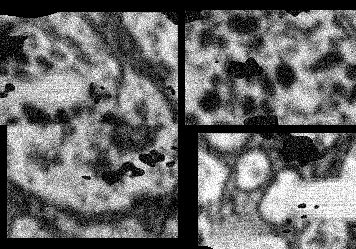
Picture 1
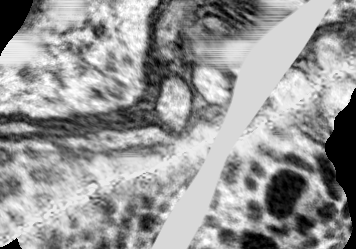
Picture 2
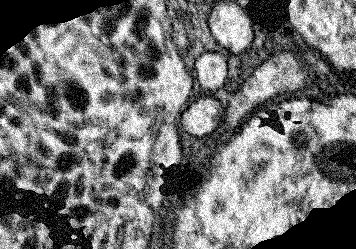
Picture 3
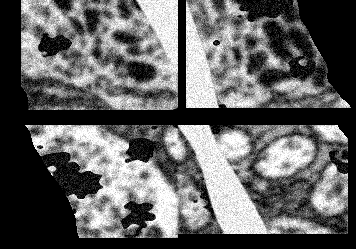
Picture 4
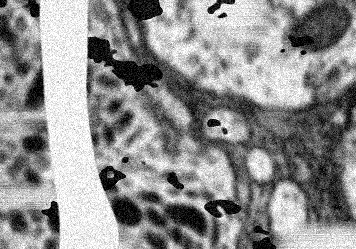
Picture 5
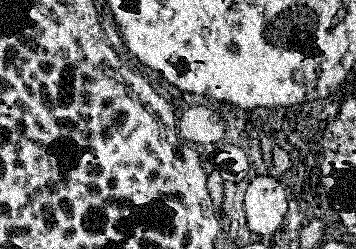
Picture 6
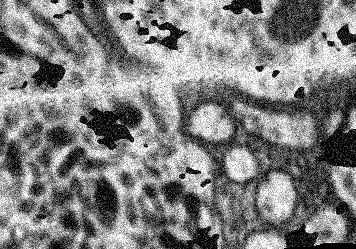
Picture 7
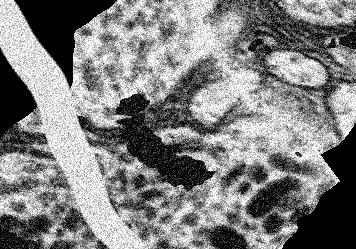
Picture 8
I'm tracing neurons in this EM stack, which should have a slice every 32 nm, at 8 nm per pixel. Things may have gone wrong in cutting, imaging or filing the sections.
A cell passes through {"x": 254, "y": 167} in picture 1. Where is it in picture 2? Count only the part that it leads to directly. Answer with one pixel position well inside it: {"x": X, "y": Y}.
{"x": 211, "y": 83}

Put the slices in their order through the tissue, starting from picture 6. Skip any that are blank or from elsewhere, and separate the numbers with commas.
6, 5, 2, 8, 4, 7, 3, 1

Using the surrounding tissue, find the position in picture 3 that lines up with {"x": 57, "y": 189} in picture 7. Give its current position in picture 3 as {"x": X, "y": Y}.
{"x": 32, "y": 114}

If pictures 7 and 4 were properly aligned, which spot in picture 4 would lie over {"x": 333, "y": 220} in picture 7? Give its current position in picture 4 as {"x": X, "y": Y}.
{"x": 325, "y": 205}

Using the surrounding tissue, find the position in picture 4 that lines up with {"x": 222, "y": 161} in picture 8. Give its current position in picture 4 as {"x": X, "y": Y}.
{"x": 224, "y": 64}

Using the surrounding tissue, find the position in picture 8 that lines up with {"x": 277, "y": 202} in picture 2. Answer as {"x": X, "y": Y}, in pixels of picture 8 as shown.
{"x": 261, "y": 202}

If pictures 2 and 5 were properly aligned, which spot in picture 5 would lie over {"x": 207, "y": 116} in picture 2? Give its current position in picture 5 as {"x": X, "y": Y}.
{"x": 235, "y": 160}

